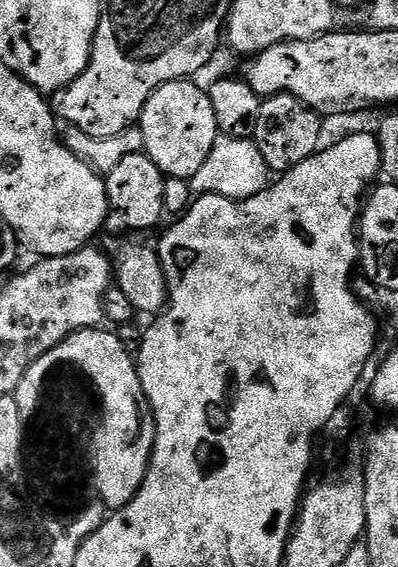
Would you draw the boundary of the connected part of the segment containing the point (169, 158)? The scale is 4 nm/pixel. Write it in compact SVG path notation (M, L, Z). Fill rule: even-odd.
M190 79L162 84L145 102L137 127L143 134L143 152L163 171L164 177L172 180L190 181L221 135L217 118L213 118L213 102Z

